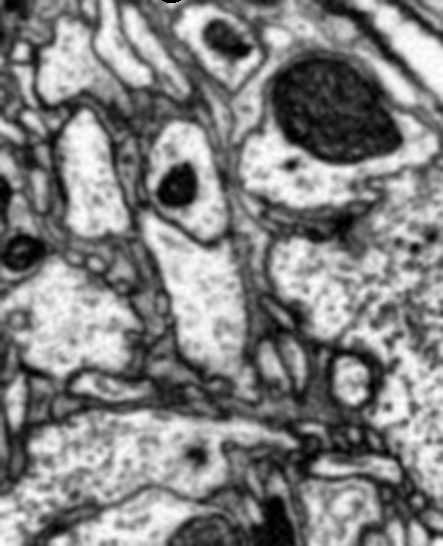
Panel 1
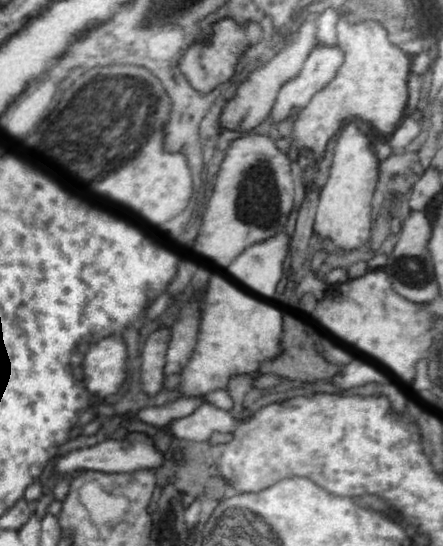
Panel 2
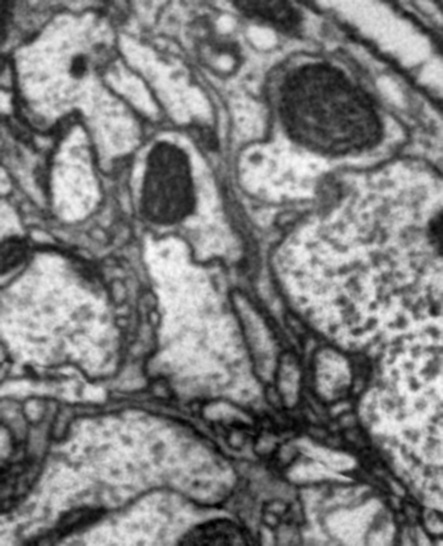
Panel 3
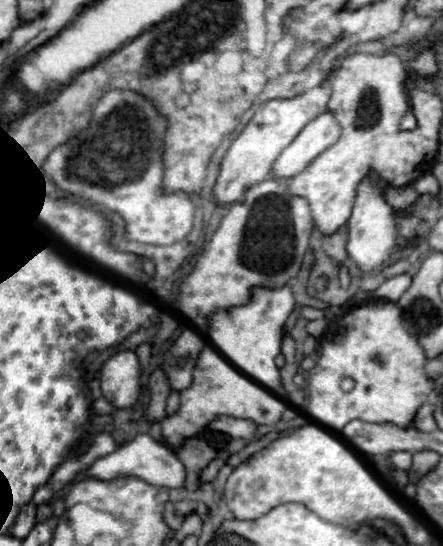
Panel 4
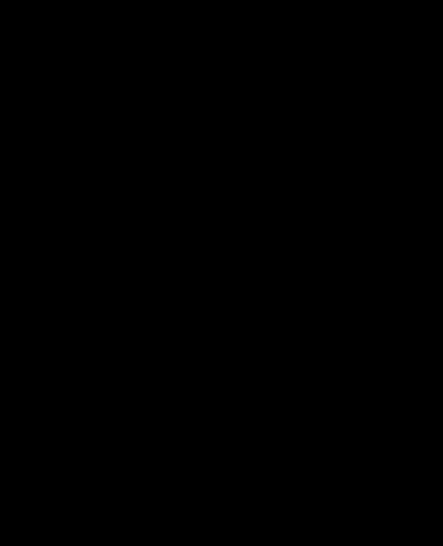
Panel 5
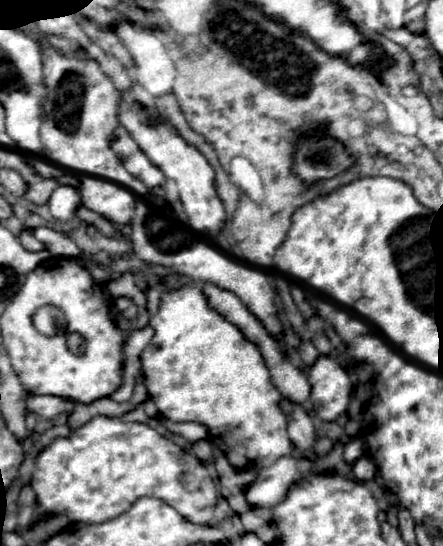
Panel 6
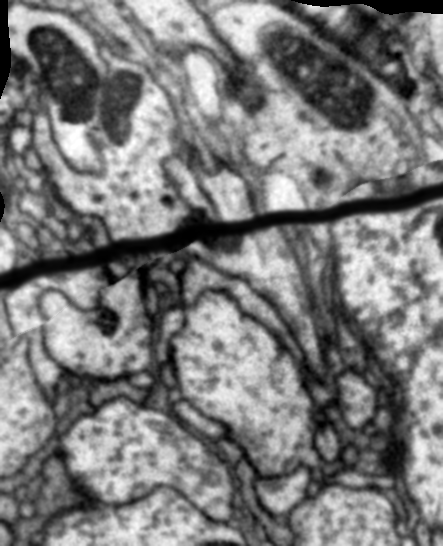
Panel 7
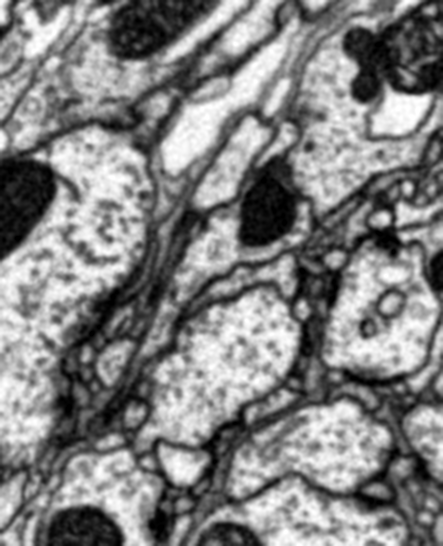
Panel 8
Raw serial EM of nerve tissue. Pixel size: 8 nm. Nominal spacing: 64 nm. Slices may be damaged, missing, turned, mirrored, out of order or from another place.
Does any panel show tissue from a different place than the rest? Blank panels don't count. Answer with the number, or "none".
none

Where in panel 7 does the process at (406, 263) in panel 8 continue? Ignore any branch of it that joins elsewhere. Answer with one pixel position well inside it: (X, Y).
(74, 338)

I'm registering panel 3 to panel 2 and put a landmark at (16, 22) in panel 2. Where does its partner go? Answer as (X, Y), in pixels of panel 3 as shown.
(405, 3)

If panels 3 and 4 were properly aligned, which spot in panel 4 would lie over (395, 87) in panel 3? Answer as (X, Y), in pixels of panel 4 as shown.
(48, 117)

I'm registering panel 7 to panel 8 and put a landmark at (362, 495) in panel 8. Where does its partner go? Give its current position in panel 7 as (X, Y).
(90, 498)

